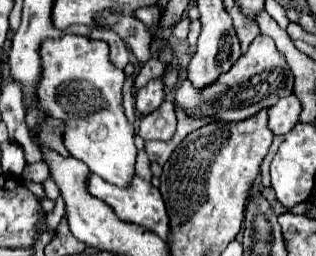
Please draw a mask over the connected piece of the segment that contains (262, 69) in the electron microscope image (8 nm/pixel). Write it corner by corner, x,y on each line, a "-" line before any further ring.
256,36
248,50
236,60
230,72
222,74
218,82
204,90
196,90
190,80
182,80
176,88
176,104
188,110
192,116
214,116
218,122
240,122
264,108
274,106
280,98
290,96
294,92
294,76
284,54
278,52
274,40
270,36

